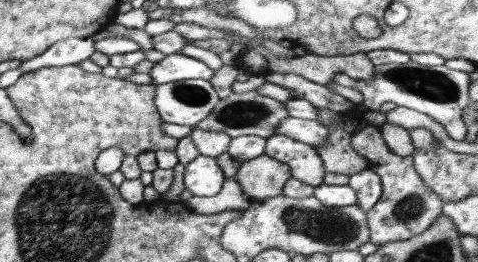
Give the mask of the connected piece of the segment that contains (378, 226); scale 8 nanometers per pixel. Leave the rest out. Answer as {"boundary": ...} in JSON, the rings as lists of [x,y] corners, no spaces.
{"boundary":[[[377,126],[368,127],[350,135],[351,148],[366,156],[368,169],[371,169],[382,184],[379,201],[366,212],[370,229],[368,240],[376,246],[401,241],[419,235],[429,229],[429,225],[442,213],[444,201],[439,198],[423,181],[414,168],[412,157],[400,157],[392,153],[383,140],[382,133]]]}

